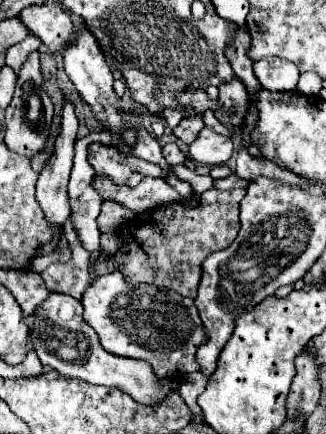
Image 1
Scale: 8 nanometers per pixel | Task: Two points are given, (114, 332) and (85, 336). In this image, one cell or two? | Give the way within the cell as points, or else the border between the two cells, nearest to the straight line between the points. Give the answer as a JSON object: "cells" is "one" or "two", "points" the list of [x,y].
{"cells":"two","points":[[81,300],[85,321],[93,327],[105,351],[110,351],[119,357],[146,361],[151,365],[153,371]]}

